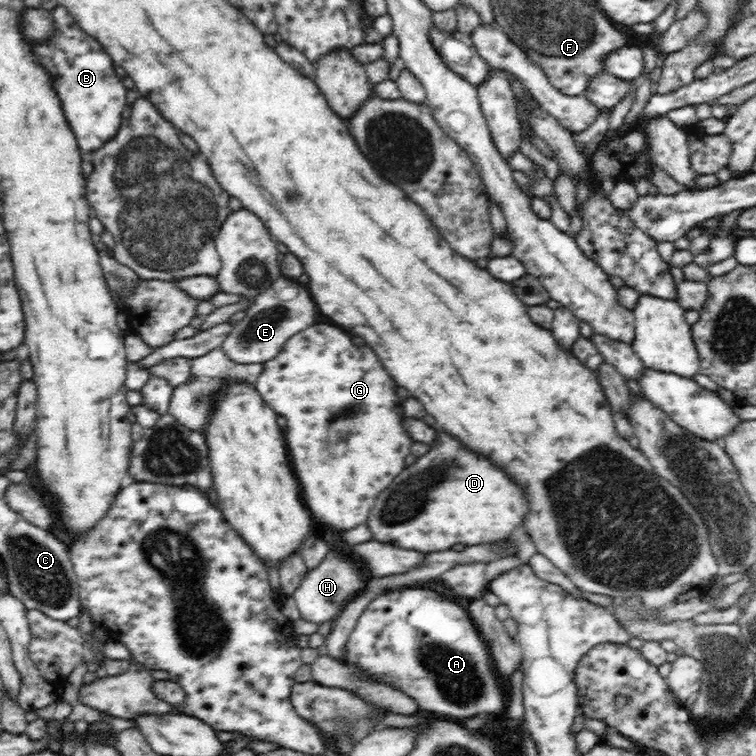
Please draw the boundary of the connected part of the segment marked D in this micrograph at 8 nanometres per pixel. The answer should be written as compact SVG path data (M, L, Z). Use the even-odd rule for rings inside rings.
M438 429L436 432L436 442L432 442L430 450L413 464L405 466L390 487L376 498L366 522L373 540L424 554L450 550L454 544L474 546L502 540L502 536L510 534L518 524L522 524L522 518L528 512L524 492L486 458L464 450L453 435Z

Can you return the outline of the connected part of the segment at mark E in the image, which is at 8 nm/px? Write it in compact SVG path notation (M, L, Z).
M282 276L254 298L253 305L247 310L244 318L234 323L230 334L219 348L234 363L264 364L280 354L280 350L291 336L316 324L316 316L318 308L310 298L308 290Z

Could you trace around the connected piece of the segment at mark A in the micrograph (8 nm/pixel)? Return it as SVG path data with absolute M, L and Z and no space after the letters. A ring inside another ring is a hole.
M422 585L390 590L374 598L360 614L353 634L346 642L344 660L345 664L366 671L370 677L382 677L386 684L404 691L421 709L456 721L476 722L476 716L482 712L499 717L499 712L506 710L510 702L510 691L504 694L508 687L500 686L487 644L468 611Z

